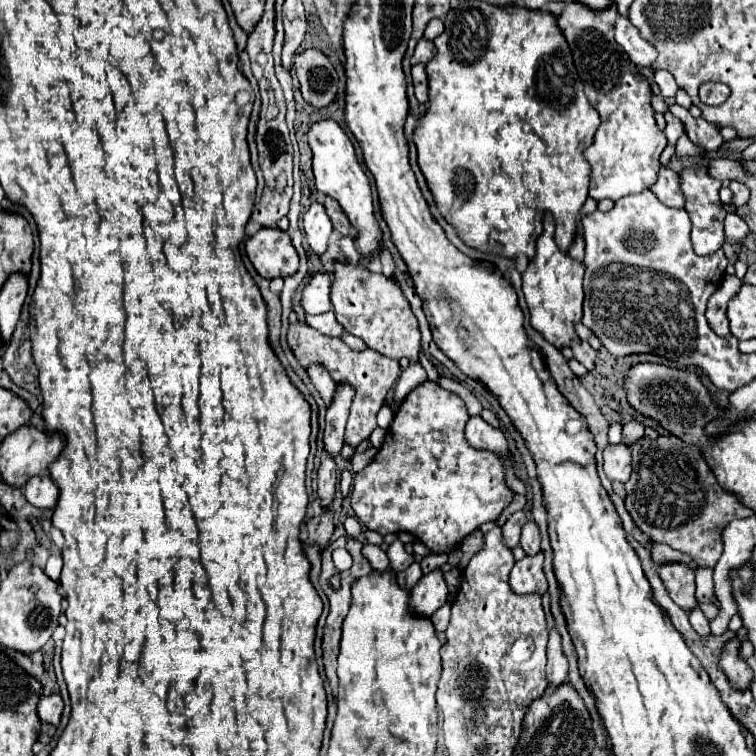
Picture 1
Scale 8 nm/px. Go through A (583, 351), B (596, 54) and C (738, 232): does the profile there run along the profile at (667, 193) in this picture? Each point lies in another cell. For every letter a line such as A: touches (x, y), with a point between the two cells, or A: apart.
A: apart
B: touches (656, 179)
C: apart

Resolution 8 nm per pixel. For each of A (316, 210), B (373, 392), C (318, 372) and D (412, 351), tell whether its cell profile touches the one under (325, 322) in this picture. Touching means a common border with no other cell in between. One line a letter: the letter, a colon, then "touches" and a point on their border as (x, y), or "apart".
A: apart
B: touches (320, 331)
C: apart
D: touches (338, 321)

